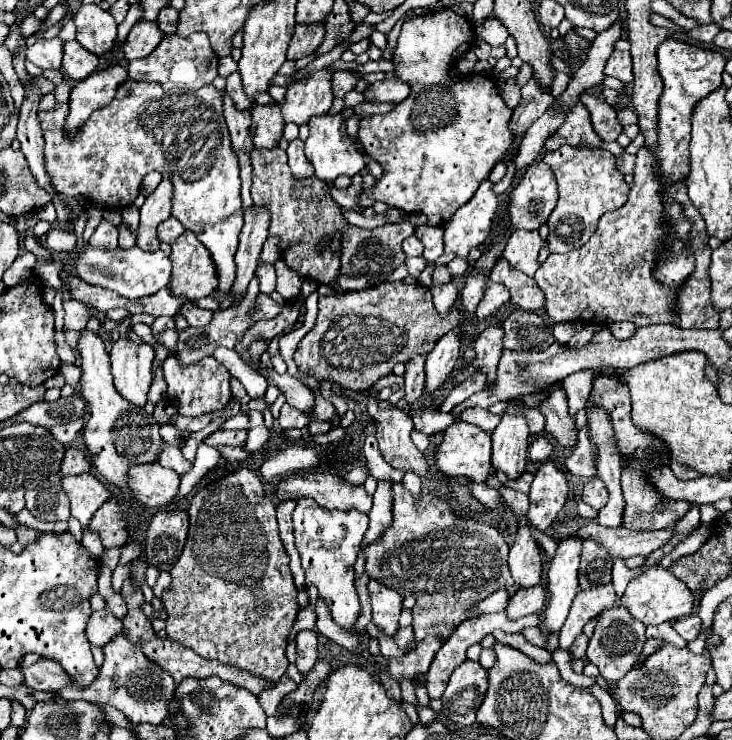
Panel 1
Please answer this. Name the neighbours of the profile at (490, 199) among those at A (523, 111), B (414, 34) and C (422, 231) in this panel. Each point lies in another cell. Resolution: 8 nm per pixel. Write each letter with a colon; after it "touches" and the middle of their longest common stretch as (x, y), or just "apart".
A: apart
B: touches (466, 201)
C: touches (443, 238)

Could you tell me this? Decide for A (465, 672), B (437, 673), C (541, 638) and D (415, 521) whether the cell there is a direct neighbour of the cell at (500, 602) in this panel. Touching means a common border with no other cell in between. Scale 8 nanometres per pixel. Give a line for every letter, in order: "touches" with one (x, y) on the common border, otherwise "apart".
A: apart
B: touches (486, 614)
C: apart
D: touches (488, 596)

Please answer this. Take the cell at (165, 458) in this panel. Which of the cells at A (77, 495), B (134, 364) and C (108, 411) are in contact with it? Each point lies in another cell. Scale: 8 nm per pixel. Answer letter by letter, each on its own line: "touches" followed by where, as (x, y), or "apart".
A: apart
B: apart
C: touches (160, 453)

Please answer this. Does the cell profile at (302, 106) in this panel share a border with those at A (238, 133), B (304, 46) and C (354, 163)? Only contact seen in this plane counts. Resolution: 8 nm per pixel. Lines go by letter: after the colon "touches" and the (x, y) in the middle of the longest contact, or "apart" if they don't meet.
A: apart
B: apart
C: touches (317, 115)

